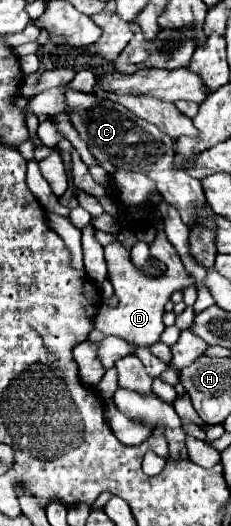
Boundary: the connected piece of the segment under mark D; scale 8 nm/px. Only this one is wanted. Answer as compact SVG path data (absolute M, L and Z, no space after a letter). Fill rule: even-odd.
M160 222L159 226L158 235L150 245L150 251L153 251L154 258L158 258L160 262L168 262L168 270L166 270L166 274L162 274L158 278L150 278L144 282L142 280L126 280L124 246L120 242L114 242L114 244L104 248L104 256L106 256L106 264L108 264L108 276L110 276L110 282L114 286L114 294L118 296L118 306L116 308L102 308L94 318L94 326L98 330L102 330L104 334L124 338L136 346L152 346L156 340L160 340L160 334L164 330L164 322L162 322L164 304L170 300L170 296L174 292L196 286L196 280L186 272L178 252L168 242L163 222ZM142 286L144 286L144 290L142 290Z

